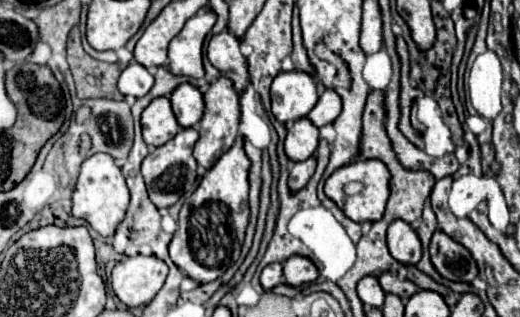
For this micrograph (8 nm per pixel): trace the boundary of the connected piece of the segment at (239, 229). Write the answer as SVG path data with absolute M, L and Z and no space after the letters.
M238 137L236 143L212 165L212 169L204 173L198 189L180 209L178 229L170 241L170 259L186 271L188 277L198 279L200 283L222 277L240 257L250 219L248 171L250 159L244 151L244 137Z

